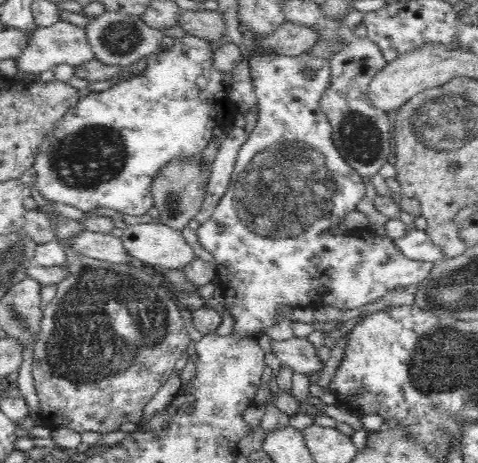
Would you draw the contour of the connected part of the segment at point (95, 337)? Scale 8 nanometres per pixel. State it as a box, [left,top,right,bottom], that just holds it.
[32,211,191,436]

